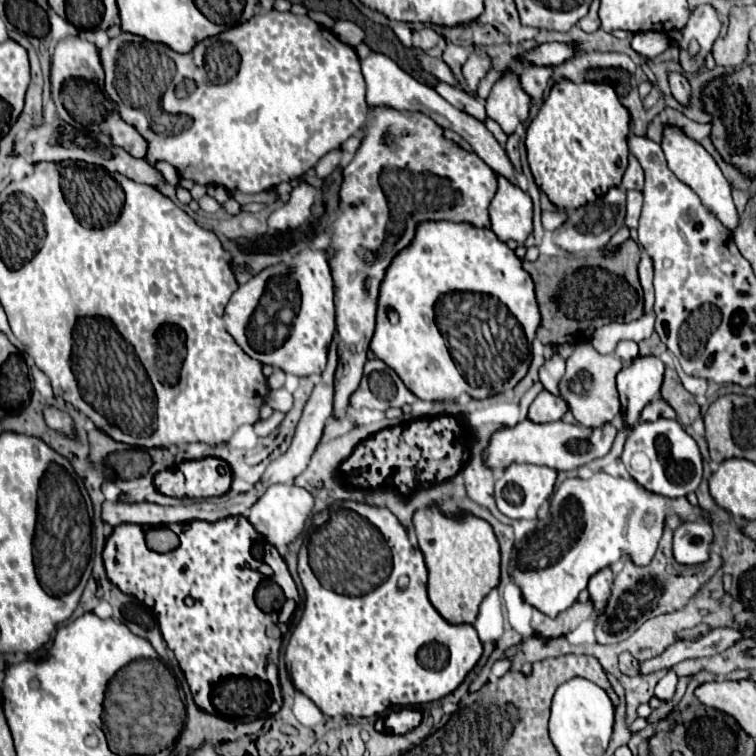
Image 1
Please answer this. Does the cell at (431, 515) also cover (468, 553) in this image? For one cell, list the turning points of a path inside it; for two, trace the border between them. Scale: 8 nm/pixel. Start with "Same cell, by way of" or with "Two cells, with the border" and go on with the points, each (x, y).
Same cell, by way of (445, 542)

